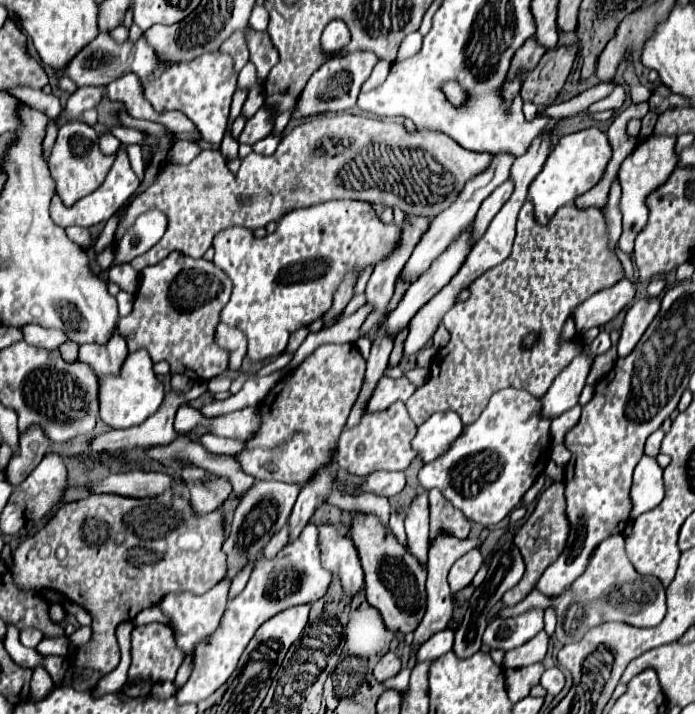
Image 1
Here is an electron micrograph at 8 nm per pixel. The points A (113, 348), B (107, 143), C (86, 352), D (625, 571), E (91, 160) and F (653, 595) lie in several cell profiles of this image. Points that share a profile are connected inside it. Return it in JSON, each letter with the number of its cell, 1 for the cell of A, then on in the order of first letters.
{"A":1,"B":2,"C":1,"D":3,"E":4,"F":3}

